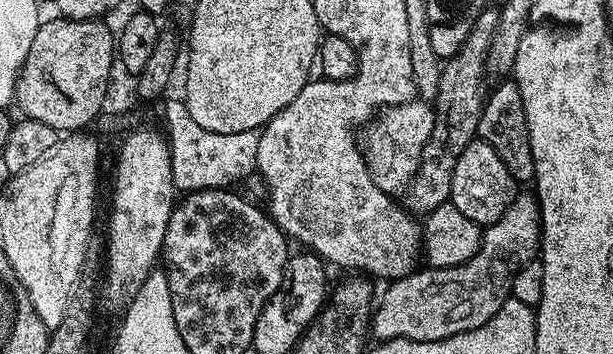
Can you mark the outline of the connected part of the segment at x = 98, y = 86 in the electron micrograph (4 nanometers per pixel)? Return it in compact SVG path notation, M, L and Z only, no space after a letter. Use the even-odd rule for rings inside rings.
M54 16L51 22L43 21L36 32L36 40L32 40L32 48L28 48L28 56L22 65L22 73L18 76L18 88L16 91L16 106L19 106L21 112L27 118L35 118L44 124L48 124L53 130L59 132L82 132L87 129L86 125L102 114L102 105L104 104L105 89L108 86L108 72L112 62L116 57L116 36L102 20L98 18L63 18Z

